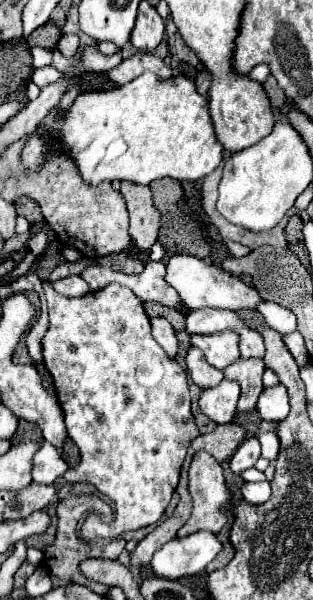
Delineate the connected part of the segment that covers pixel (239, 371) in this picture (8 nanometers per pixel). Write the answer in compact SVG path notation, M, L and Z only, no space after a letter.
M238 358L234 364L230 364L224 370L226 378L232 378L240 384L242 394L238 400L238 412L252 412L256 406L256 398L264 390L262 386L262 372L264 372L264 362L258 358Z

